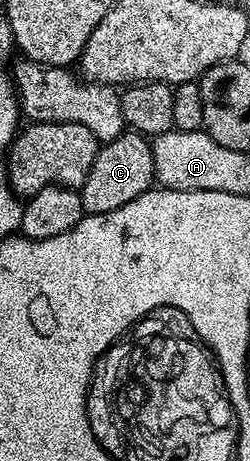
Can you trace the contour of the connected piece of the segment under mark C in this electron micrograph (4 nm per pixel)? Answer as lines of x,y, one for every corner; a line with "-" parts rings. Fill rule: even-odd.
127,130
99,147
92,170
88,170
88,178
84,178
80,189
83,213
95,216
108,214
108,210
120,210
120,206
128,206
132,198
140,198
140,194
155,187
150,145
151,141
141,132

